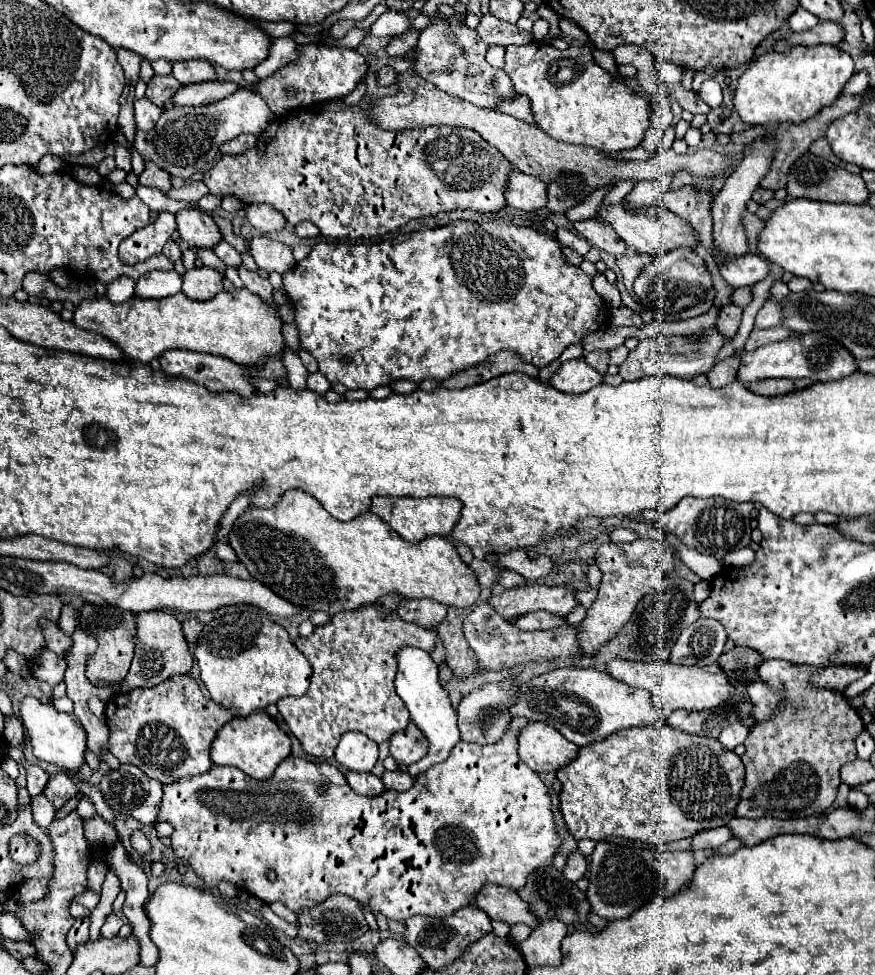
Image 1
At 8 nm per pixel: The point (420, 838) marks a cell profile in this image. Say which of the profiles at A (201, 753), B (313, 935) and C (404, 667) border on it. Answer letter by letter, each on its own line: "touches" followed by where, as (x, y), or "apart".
A: touches (189, 777)
B: touches (332, 895)
C: touches (440, 761)

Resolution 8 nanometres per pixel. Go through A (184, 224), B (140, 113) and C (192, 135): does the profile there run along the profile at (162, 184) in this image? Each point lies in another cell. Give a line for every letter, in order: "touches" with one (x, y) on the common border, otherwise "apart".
A: apart
B: apart
C: touches (159, 167)

